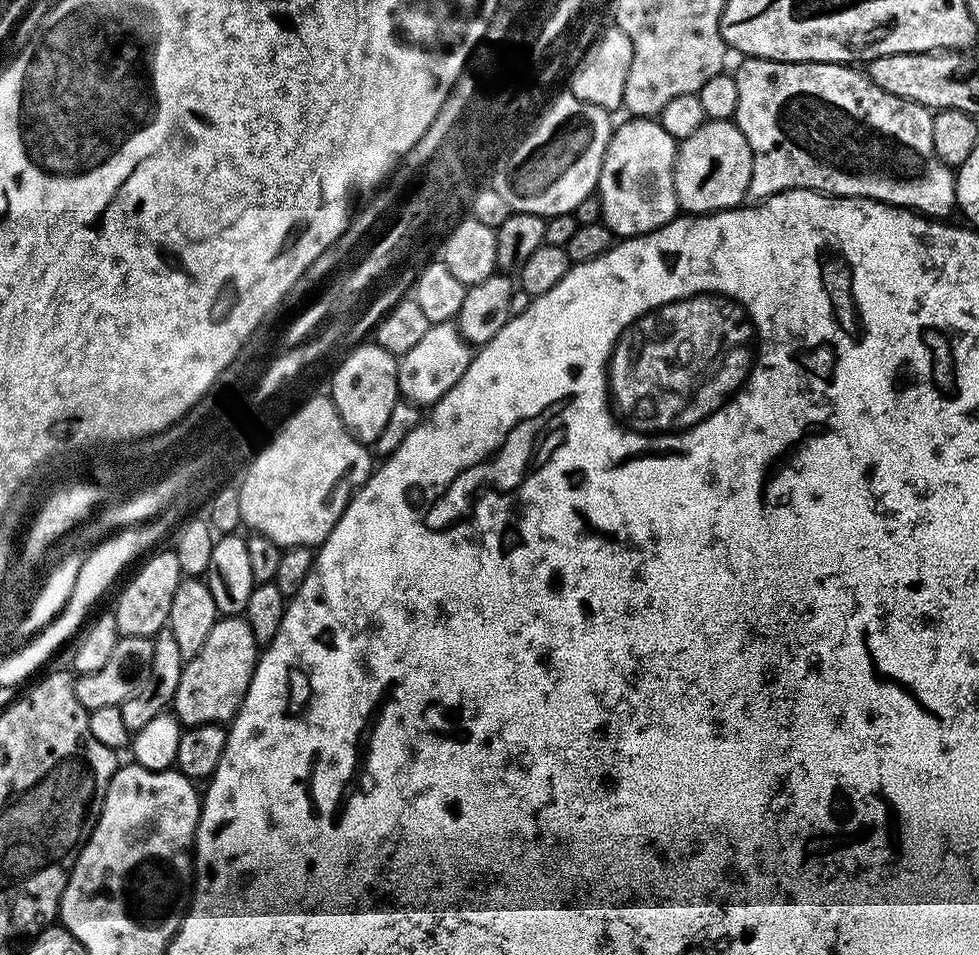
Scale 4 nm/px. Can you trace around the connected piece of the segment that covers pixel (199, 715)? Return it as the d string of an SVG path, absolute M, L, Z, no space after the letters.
M243 615L220 616L210 630L202 650L185 663L182 678L178 678L178 690L174 690L170 708L184 728L227 725L238 714L246 698L246 690L252 681L258 659L258 645L254 630L250 630Z

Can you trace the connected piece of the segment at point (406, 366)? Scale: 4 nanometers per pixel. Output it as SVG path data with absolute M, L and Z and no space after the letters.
M455 323L429 324L421 340L398 358L396 373L400 396L411 404L437 404L460 381L462 374L466 374L473 355L473 345L460 337Z

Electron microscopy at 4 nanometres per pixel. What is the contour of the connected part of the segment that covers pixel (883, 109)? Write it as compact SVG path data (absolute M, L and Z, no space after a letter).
M744 58L739 61L740 69L734 72L738 86L738 106L734 122L742 130L752 151L752 180L748 184L748 196L767 198L778 196L781 192L807 190L826 196L855 196L880 200L883 204L895 204L898 208L910 208L929 218L948 218L956 208L956 177L953 169L943 164L934 150L932 141L933 113L913 100L903 100L876 86L868 77L867 71L846 64L787 64L781 60L758 60Z

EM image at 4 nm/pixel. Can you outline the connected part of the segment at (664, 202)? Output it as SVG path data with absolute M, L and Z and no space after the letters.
M628 118L625 124L615 125L608 149L602 162L598 195L600 197L600 215L603 223L617 237L644 236L653 232L663 224L668 224L678 212L676 203L676 187L672 177L672 167L676 164L676 150L678 141L655 119Z

